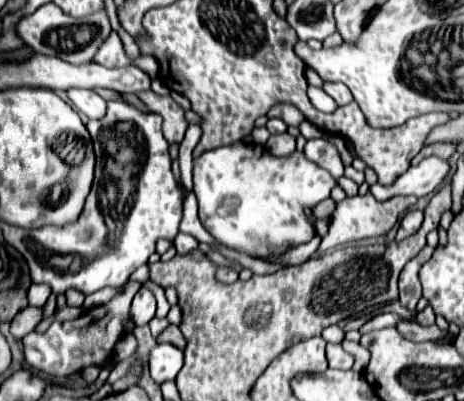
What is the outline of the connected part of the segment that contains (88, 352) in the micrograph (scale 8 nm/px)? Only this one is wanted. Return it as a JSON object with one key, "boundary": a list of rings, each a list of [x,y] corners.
{"boundary":[[[128,281],[118,295],[114,295],[108,303],[88,309],[74,321],[54,321],[44,333],[28,333],[24,343],[24,359],[26,365],[50,373],[52,377],[68,377],[76,371],[80,371],[86,365],[98,365],[102,367],[114,353],[116,341],[124,333],[124,321],[130,319],[130,301],[134,293],[140,289],[140,281]]]}

